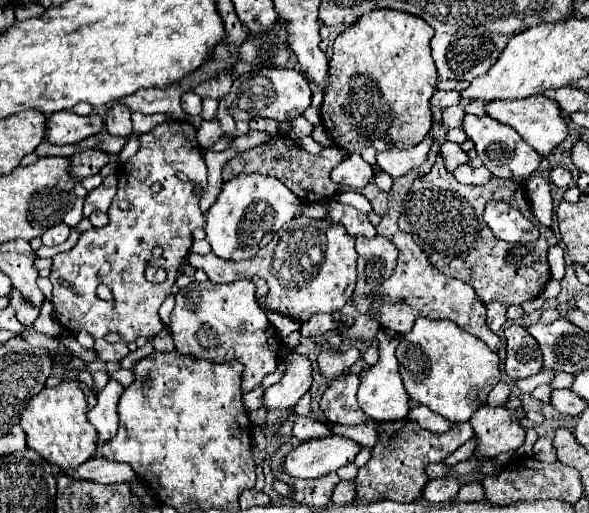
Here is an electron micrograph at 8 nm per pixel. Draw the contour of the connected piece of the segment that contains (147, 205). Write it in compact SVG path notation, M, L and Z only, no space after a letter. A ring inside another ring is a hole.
M171 120L139 136L139 142L139 152L117 172L119 190L107 210L109 224L81 232L71 250L55 254L49 276L53 282L51 300L55 318L67 332L89 332L95 338L95 350L103 362L119 362L129 342L135 342L139 336L155 336L163 328L157 310L171 294L177 268L191 250L191 230L205 226L199 200L207 190L207 164L197 144L197 130L189 122ZM177 174L185 174L185 178ZM153 184L159 184L159 192L153 190ZM119 200L127 200L131 208L121 210ZM153 248L161 248L163 254L155 258ZM145 264L165 268L167 280L161 284L147 282L143 274ZM59 278L65 278L69 286L61 286ZM99 284L113 290L113 302L97 296ZM109 332L119 334L121 340L115 344L103 340Z

